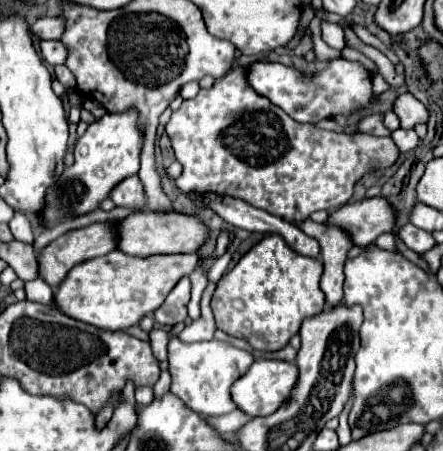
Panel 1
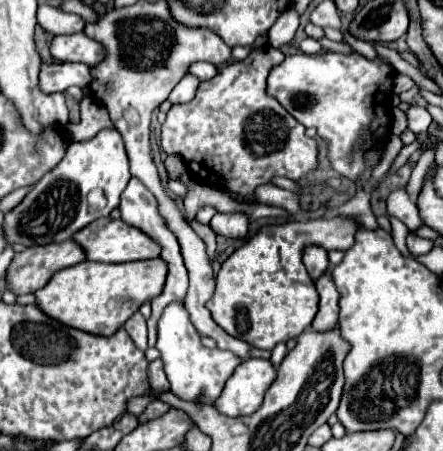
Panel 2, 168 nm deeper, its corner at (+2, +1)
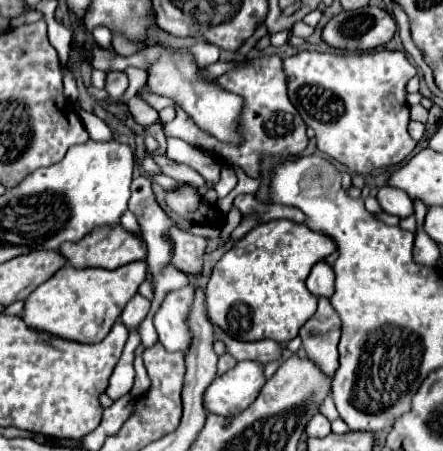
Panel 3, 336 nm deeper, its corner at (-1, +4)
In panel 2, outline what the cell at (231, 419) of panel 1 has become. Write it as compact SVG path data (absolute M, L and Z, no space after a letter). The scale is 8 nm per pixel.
M151 402L147 406L147 410L139 416L139 422L147 422L147 420L153 420L155 416L161 416L163 412L169 410L169 404L163 404L163 402Z

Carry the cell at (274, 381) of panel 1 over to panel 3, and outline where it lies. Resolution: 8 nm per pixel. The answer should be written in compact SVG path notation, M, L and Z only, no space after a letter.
M240 361L232 371L216 377L204 393L204 407L216 415L238 415L248 409L266 383L262 363Z

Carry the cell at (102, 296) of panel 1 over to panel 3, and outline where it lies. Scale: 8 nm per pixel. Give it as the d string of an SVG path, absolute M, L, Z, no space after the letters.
M146 261L128 263L112 271L92 267L76 269L66 265L26 297L22 319L28 323L28 327L50 331L64 339L74 339L80 343L102 341L110 333L112 325L120 319L128 299L132 299L132 295L138 293L140 283L146 281L146 273Z

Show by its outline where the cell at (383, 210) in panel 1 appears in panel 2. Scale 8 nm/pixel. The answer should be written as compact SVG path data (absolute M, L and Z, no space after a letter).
M320 217L313 220L291 220L285 224L271 224L263 226L255 236L251 236L241 248L237 248L223 264L217 274L215 294L207 302L207 308L213 316L213 320L231 336L237 336L245 342L249 342L255 348L273 350L279 342L287 342L291 338L297 338L303 330L307 330L317 314L317 302L319 294L315 290L315 284L311 282L301 256L307 246L322 245L324 249L346 251L355 242L357 224L341 218Z

